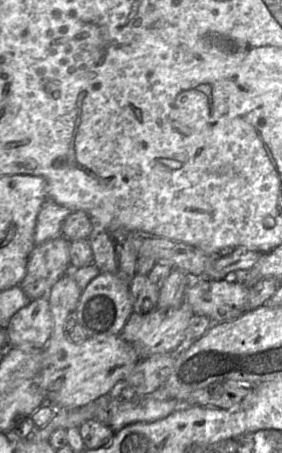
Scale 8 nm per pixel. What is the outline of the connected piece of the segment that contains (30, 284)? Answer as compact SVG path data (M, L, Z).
M60 236L35 245L28 258L26 275L19 286L30 300L47 297L51 288L69 273L70 269L70 240Z

